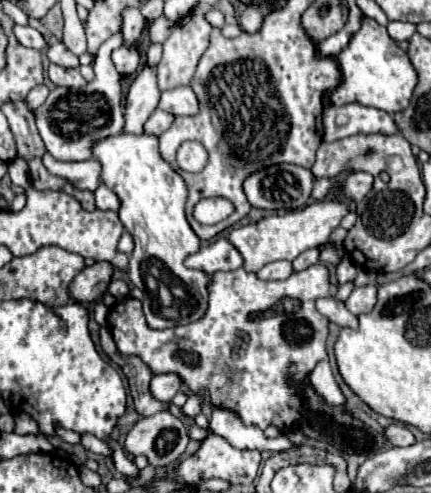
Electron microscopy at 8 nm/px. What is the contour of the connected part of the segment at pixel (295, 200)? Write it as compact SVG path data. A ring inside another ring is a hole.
M280 163L250 173L244 181L244 193L252 207L260 207L268 211L288 211L288 209L300 209L308 203L308 197L312 193L312 183L314 183L314 175L310 169L290 163Z

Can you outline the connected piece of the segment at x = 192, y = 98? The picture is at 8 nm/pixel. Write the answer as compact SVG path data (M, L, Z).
M176 87L162 93L158 107L164 111L170 111L176 117L178 115L190 117L198 113L198 99L190 87Z

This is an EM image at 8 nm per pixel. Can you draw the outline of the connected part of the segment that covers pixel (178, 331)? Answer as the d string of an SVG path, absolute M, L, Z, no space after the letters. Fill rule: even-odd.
M318 263L300 273L292 273L284 281L262 281L256 277L256 273L248 273L242 267L226 273L218 271L212 275L208 291L208 313L202 319L188 323L186 327L172 329L150 329L138 299L126 299L122 303L116 303L110 309L108 327L112 331L118 351L122 355L138 355L154 373L178 373L196 393L208 393L208 401L212 407L226 407L238 413L246 425L258 425L260 429L266 429L272 423L284 433L296 429L300 421L302 403L300 397L296 397L296 389L286 383L284 375L288 369L310 373L320 359L328 359L328 319L322 317L316 309L316 299L332 295L328 267Z

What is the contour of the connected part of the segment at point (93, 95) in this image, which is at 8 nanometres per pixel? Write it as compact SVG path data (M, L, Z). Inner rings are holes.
M112 35L96 53L96 69L100 69L100 79L92 79L84 89L66 89L66 87L54 87L42 107L34 111L36 125L40 131L40 137L48 149L50 155L62 161L84 161L90 159L94 143L98 139L106 139L110 135L118 135L124 127L124 113L120 107L122 91L120 91L120 75L114 69L114 63L110 59L110 51L122 45L122 35ZM98 91L100 91L100 107L98 107Z

